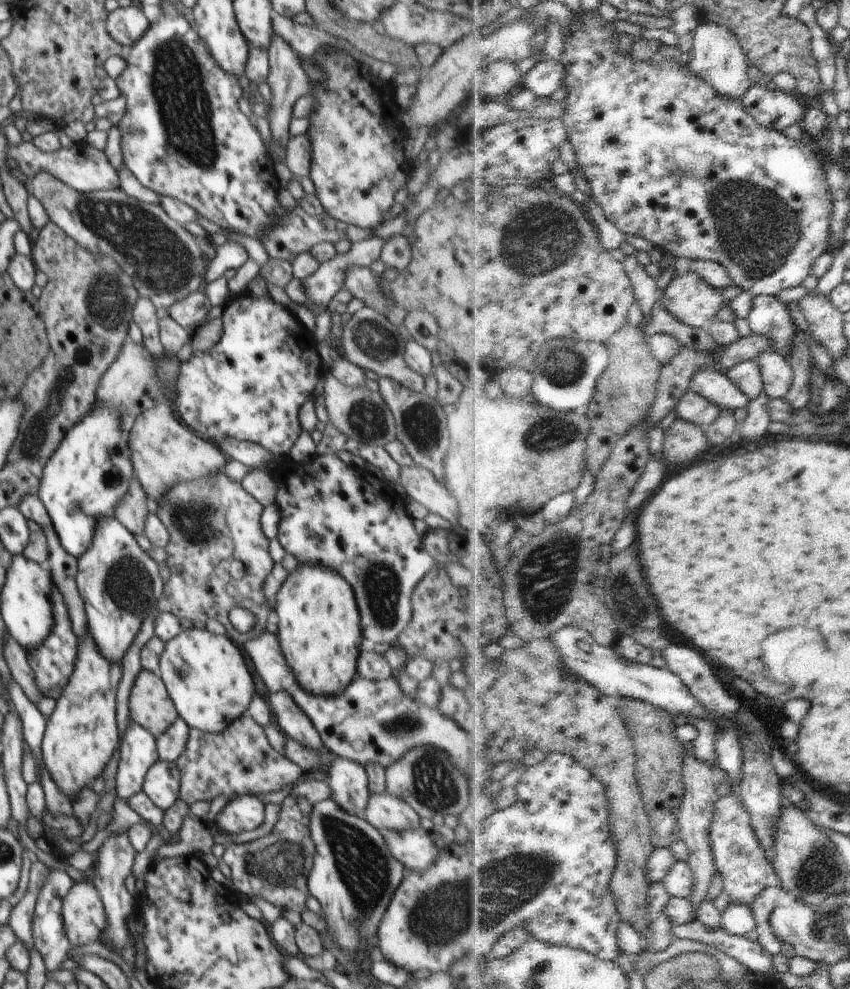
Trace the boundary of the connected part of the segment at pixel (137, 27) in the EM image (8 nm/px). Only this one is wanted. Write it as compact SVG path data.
M136 1L126 8L117 8L108 14L106 30L110 37L123 46L132 46L142 39L150 28L149 21Z

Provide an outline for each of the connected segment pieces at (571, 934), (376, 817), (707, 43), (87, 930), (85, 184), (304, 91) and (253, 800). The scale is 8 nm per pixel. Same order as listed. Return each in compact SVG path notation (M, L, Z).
M560 752L549 754L542 764L528 768L516 788L518 791L516 804L507 809L502 808L501 811L490 816L480 827L462 830L466 837L464 844L459 844L452 837L447 838L444 840L441 854L434 865L424 872L410 871L405 873L402 883L394 892L394 896L392 896L388 908L386 908L386 912L378 924L378 930L376 930L377 947L388 962L392 962L394 966L400 966L410 973L420 969L438 973L446 971L446 968L450 968L450 964L454 960L466 958L468 954L482 954L493 959L494 946L502 941L504 934L509 934L516 928L528 928L531 935L540 938L542 942L552 944L552 946L572 946L589 951L606 961L614 961L620 956L618 928L621 926L623 917L621 911L618 910L617 899L614 898L612 887L614 874L617 874L620 852L618 852L618 846L614 842L613 831L610 828L613 806L609 799L608 788L573 755Z
M387 791L371 794L363 818L380 832L421 827L419 815L406 802Z
M702 24L698 28L693 59L689 62L688 68L690 68L690 72L698 74L698 78L704 78L704 82L710 82L710 86L714 86L714 90L718 91L720 98L744 100L746 94L755 86L748 74L750 65L750 58L746 54L746 50L742 48L738 36L728 26Z
M75 882L63 901L64 931L72 947L92 944L99 940L106 926L104 906L92 883Z
M85 141L73 143L70 148L58 148L54 152L38 150L31 142L21 142L17 146L8 143L8 158L16 161L18 169L28 178L38 176L40 172L48 172L50 176L56 178L80 193L88 194L96 191L120 189L120 179L118 171L110 164L106 154L102 150L97 150Z
M274 32L272 36L272 44L270 48L267 49L267 54L269 56L269 68L270 73L268 74L267 84L271 89L268 95L269 106L272 108L270 114L268 114L268 130L270 130L270 135L282 148L286 149L288 145L288 140L291 138L289 132L290 121L293 118L292 108L296 104L297 100L300 100L303 96L311 95L312 88L314 84L306 75L306 72L302 69L300 65L299 55L284 41L282 36L278 36Z
M254 795L236 796L216 816L213 826L221 833L239 834L260 827L265 819L265 805Z

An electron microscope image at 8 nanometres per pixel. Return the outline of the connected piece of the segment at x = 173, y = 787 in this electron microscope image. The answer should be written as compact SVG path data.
M158 760L146 772L141 792L144 792L160 810L171 808L179 800L180 794L180 770L176 761Z

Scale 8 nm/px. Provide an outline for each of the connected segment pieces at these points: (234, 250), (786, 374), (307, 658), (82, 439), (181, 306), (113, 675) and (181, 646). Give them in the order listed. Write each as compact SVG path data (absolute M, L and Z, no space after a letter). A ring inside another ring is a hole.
M227 241L215 249L215 257L212 260L207 260L205 285L213 284L222 279L226 270L239 270L249 258L244 246L238 242Z
M777 351L765 352L761 357L755 359L762 368L765 379L765 392L772 399L786 398L790 394L795 382L794 368L789 359Z
M298 563L298 569L287 576L276 594L276 636L282 654L296 678L296 685L310 694L338 695L357 675L358 648L363 637L352 592L340 572L324 564Z
M95 404L90 414L86 414L86 417L82 418L66 434L58 449L44 466L38 496L50 516L50 522L54 526L54 532L56 532L62 548L76 559L90 548L90 542L92 542L94 530L96 530L96 522L102 516L114 516L114 510L116 510L120 498L128 492L128 486L130 486L132 478L135 477L132 462L130 462L128 437L122 434L120 426L122 426L120 414L118 414L118 410L114 410L114 406Z
M204 289L172 304L166 312L177 324L186 330L198 328L206 323L212 304Z
M90 630L78 639L76 662L70 680L66 682L54 712L46 720L41 750L46 770L56 786L70 801L80 790L91 787L121 742L117 720L117 691L122 677L120 662L110 662L98 649Z
M204 627L180 632L164 644L158 660L159 675L174 702L179 718L188 727L220 734L230 722L248 711L255 684L237 644L226 635L213 634Z

